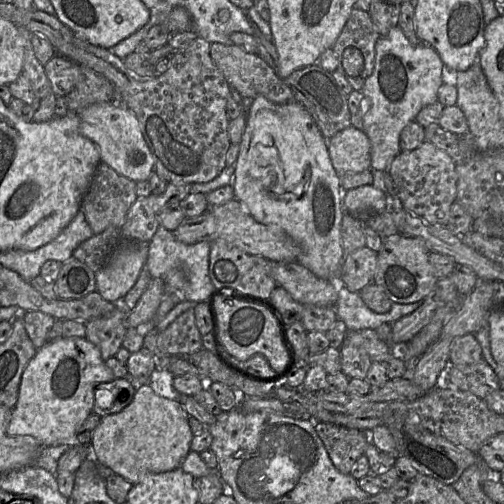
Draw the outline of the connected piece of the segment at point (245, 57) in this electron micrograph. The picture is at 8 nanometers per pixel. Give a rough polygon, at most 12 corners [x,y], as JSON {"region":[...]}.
{"region":[[211,43],[210,57],[241,96],[295,101],[258,54]]}

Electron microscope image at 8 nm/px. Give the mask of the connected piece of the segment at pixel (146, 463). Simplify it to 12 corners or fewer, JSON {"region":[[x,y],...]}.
{"region":[[147,384],[101,418],[96,461],[130,483],[179,468],[193,433]]}

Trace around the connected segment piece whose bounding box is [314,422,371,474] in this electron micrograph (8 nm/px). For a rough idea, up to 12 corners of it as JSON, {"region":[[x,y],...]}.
{"region":[[314,423],[334,466],[350,474],[370,432]]}

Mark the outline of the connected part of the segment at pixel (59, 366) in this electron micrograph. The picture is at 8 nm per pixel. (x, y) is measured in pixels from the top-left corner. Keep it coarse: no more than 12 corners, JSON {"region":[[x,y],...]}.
{"region":[[86,337],[48,341],[23,371],[7,434],[74,435],[115,379]]}

